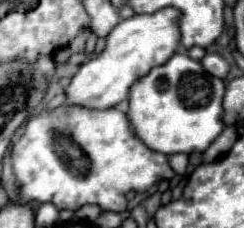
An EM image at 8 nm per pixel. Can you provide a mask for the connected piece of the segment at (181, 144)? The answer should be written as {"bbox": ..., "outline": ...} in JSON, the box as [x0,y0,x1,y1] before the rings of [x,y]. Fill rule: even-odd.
{"bbox":[128,53,226,155],"outline":[[[176,53],[168,63],[150,69],[148,75],[140,77],[130,89],[130,109],[128,119],[146,147],[152,151],[172,155],[172,153],[192,153],[206,151],[208,145],[224,129],[224,97],[226,85],[222,79],[208,75],[200,61],[194,61],[186,53]]]}

